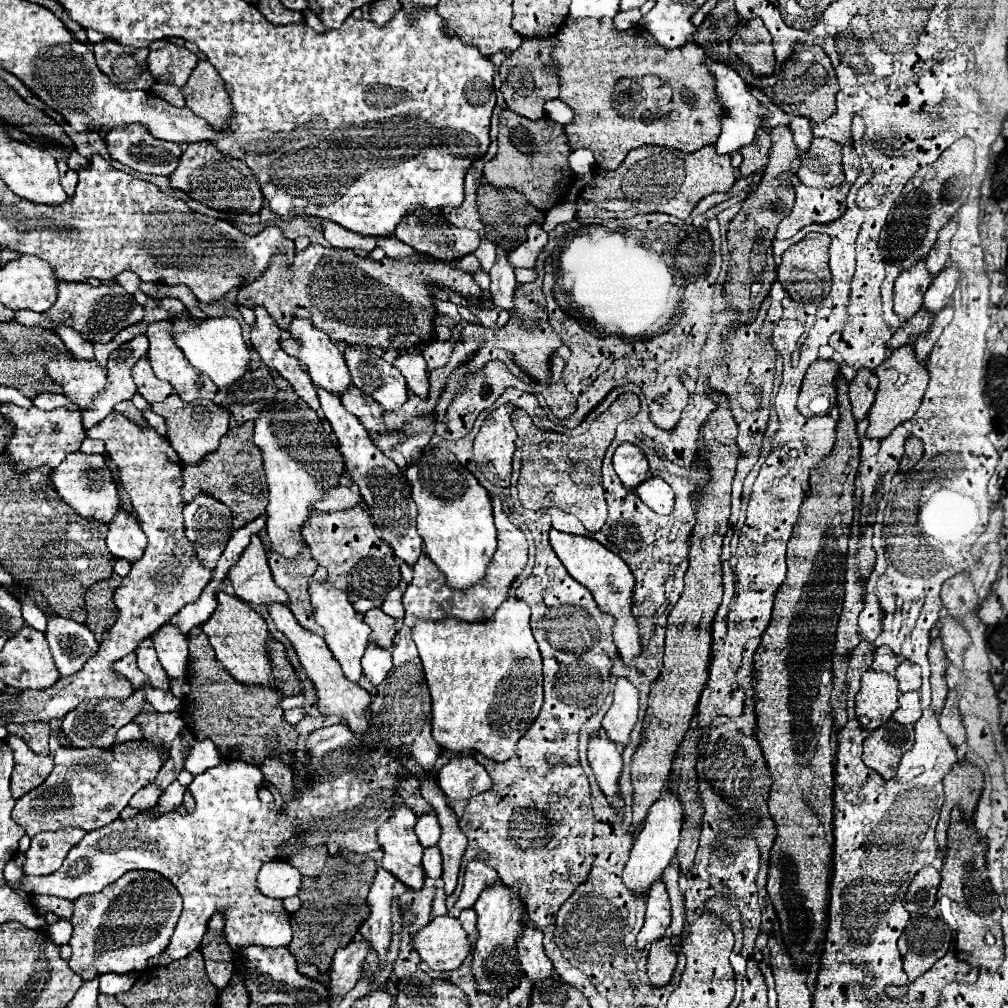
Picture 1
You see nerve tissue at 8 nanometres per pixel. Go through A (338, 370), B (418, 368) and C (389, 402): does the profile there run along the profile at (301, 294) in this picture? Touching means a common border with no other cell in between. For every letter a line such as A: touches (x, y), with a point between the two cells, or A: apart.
A: touches (313, 325)
B: touches (410, 347)
C: touches (357, 345)

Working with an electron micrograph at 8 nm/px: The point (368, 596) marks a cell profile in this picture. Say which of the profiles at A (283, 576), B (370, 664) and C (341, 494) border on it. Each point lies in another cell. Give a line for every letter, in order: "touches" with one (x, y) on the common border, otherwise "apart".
A: touches (311, 555)
B: apart
C: touches (339, 511)

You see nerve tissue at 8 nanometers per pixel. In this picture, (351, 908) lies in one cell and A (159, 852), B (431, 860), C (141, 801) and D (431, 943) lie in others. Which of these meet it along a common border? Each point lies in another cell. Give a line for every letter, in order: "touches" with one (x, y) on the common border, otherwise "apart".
A: touches (291, 929)
B: apart
C: apart
D: apart

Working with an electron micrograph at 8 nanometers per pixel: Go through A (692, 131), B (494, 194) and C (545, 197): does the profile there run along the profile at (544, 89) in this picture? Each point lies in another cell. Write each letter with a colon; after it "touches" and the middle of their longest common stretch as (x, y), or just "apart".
A: touches (556, 67)
B: apart
C: touches (522, 115)

